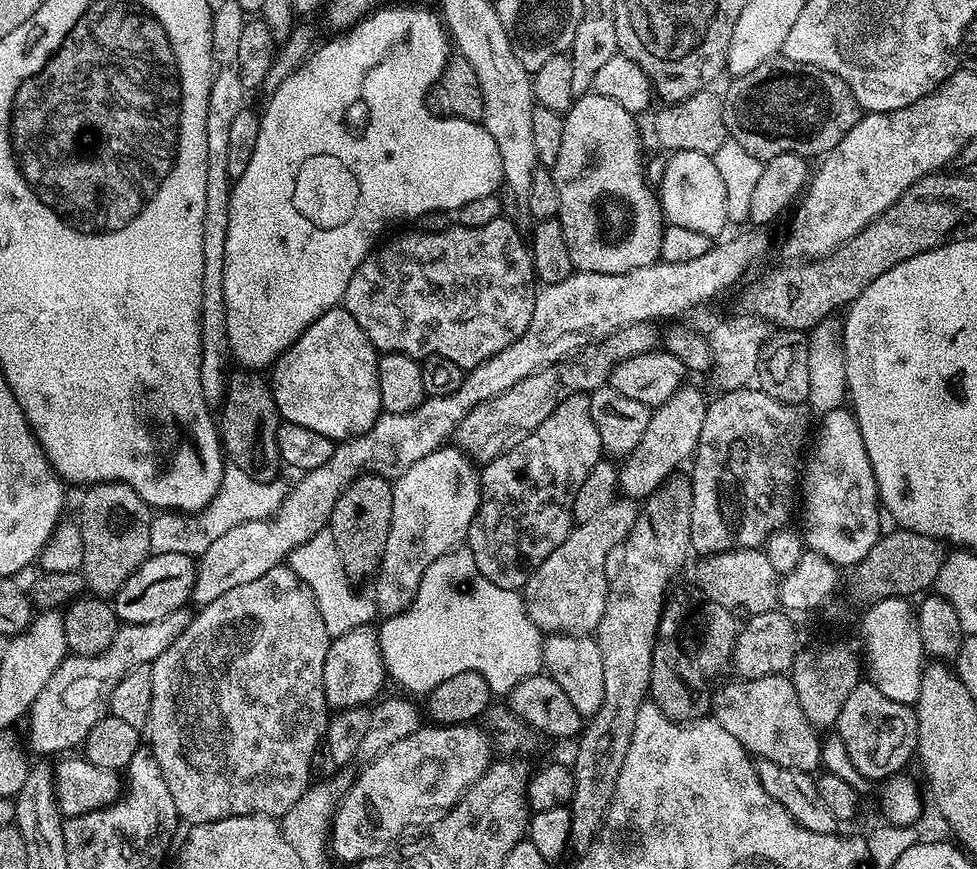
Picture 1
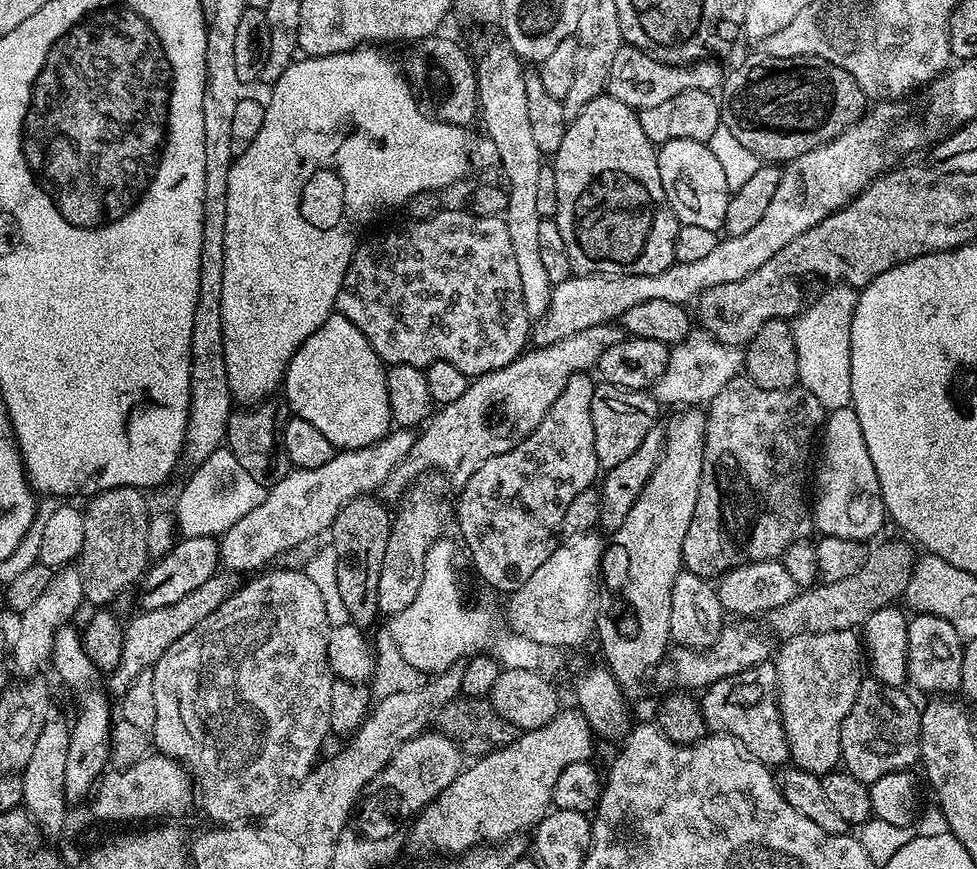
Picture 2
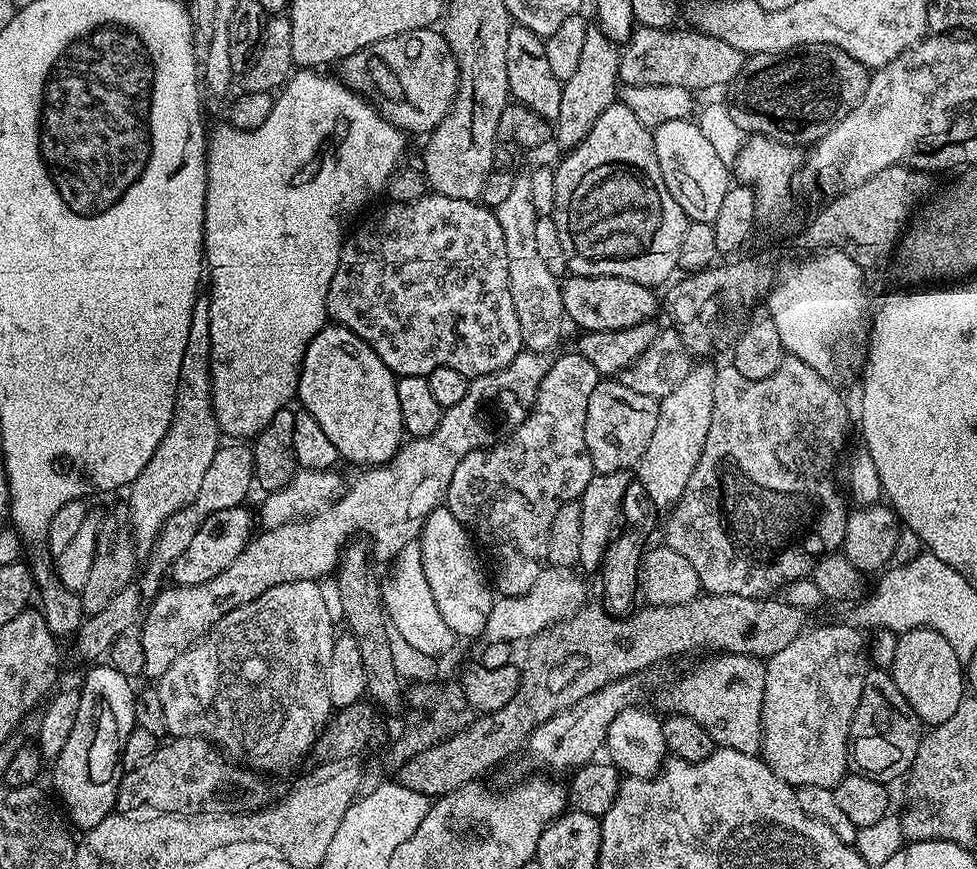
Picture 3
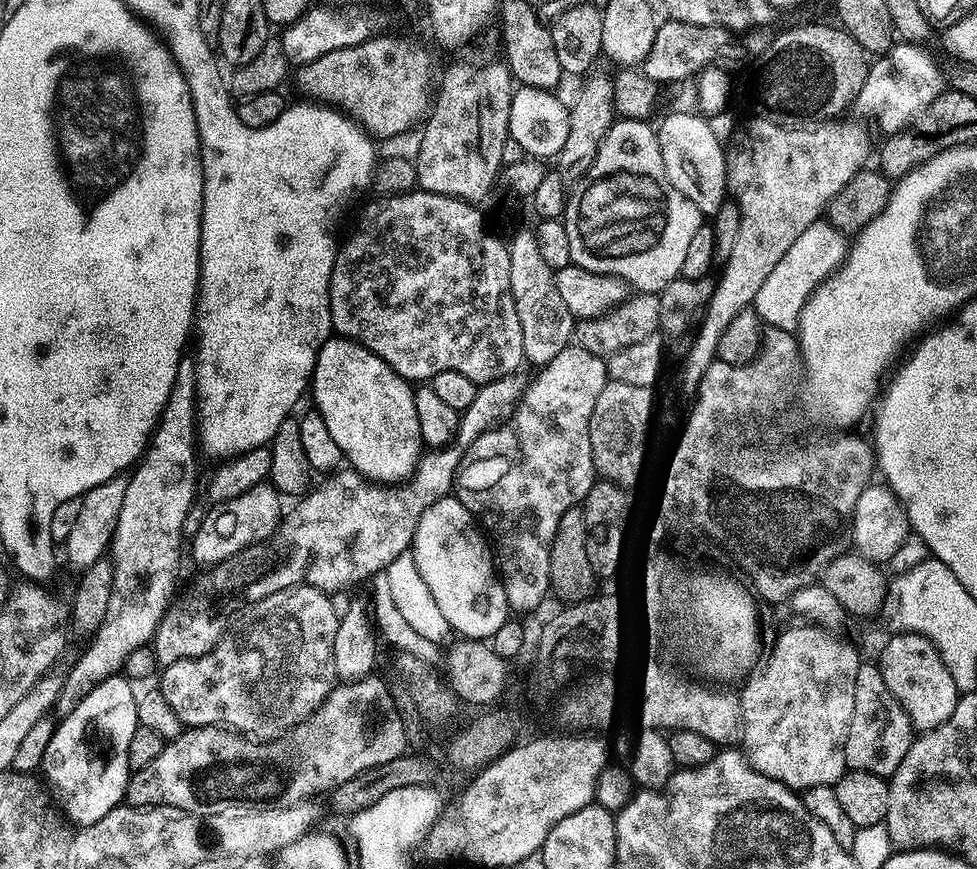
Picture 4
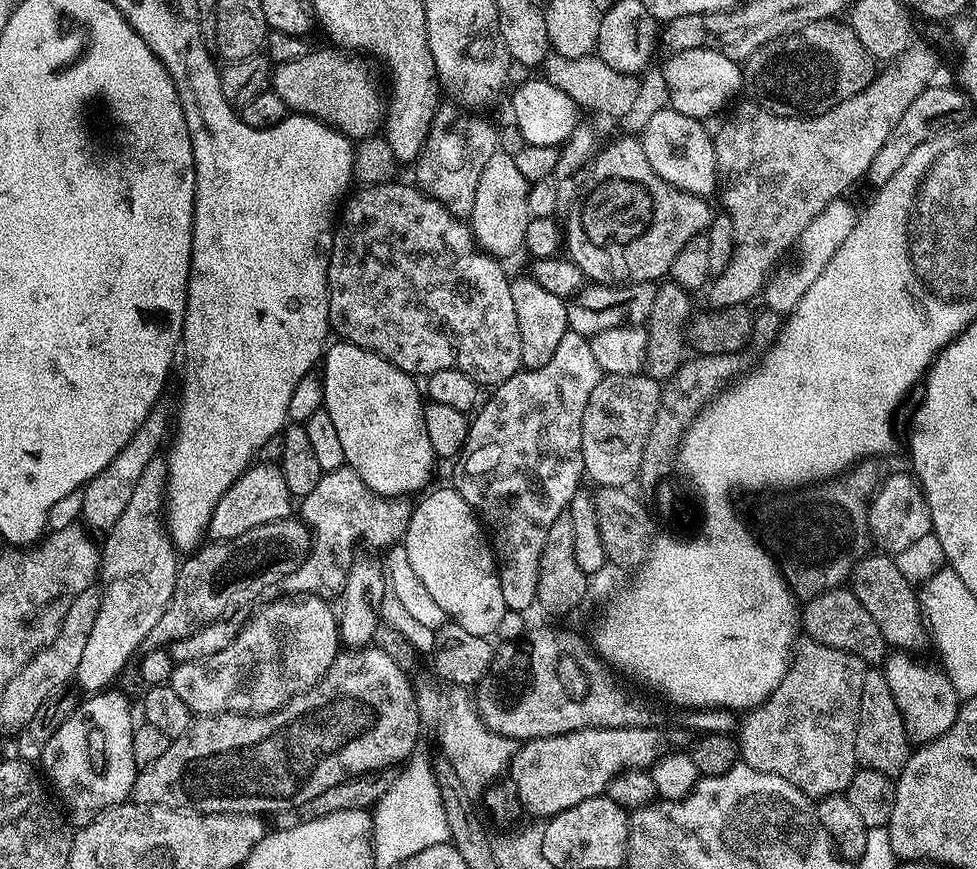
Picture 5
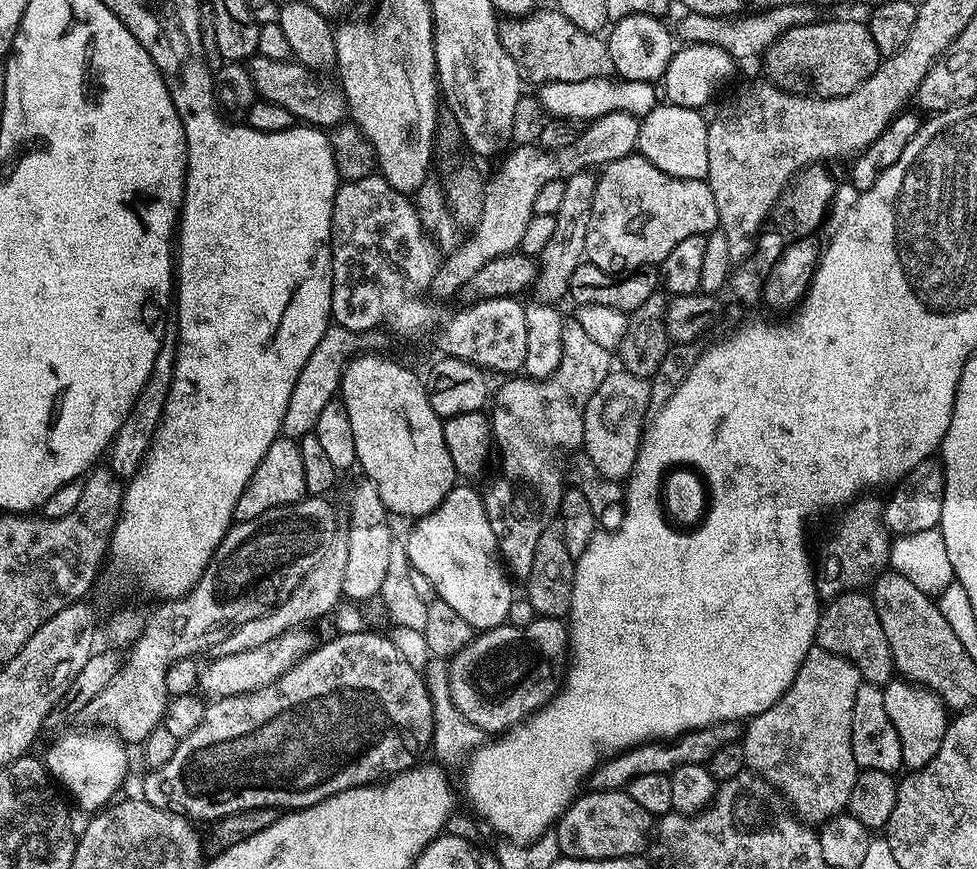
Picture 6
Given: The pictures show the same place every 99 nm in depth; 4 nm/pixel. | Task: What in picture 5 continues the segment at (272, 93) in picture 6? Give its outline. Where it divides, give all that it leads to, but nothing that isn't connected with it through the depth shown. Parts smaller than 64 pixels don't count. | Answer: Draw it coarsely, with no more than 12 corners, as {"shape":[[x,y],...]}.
{"shape":[[305,51],[271,91],[353,141],[382,128],[382,96],[357,55]]}

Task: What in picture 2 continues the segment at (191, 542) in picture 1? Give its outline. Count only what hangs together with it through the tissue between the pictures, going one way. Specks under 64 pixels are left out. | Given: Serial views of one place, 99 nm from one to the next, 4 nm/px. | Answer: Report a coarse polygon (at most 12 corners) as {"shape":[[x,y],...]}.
{"shape":[[227,446],[192,470],[176,500],[181,537],[219,538],[262,506]]}

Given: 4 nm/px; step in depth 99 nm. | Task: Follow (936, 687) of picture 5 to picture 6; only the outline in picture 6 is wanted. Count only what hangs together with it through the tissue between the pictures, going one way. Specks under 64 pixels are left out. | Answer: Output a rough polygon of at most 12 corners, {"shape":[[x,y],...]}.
{"shape":[[903,678],[883,685],[904,768],[938,754],[950,723],[938,694]]}

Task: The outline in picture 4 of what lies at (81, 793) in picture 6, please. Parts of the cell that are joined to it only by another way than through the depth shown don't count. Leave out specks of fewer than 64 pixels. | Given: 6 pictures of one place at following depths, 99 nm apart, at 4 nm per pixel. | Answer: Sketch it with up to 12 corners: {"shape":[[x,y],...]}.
{"shape":[[103,680],[56,724],[43,779],[77,829],[125,803],[138,696]]}

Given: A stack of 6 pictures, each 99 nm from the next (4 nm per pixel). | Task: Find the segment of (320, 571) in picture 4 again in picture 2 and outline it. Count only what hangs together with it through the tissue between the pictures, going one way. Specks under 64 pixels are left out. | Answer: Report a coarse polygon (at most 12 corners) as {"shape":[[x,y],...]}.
{"shape":[[616,322],[525,350],[423,425],[387,491],[464,485],[522,443]]}

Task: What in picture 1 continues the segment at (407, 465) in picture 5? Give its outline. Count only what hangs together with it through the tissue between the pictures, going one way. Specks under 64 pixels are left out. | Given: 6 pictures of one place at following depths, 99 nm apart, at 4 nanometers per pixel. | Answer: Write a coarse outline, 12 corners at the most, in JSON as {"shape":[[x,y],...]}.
{"shape":[[343,306],[270,369],[281,421],[334,442],[382,411],[378,353]]}

